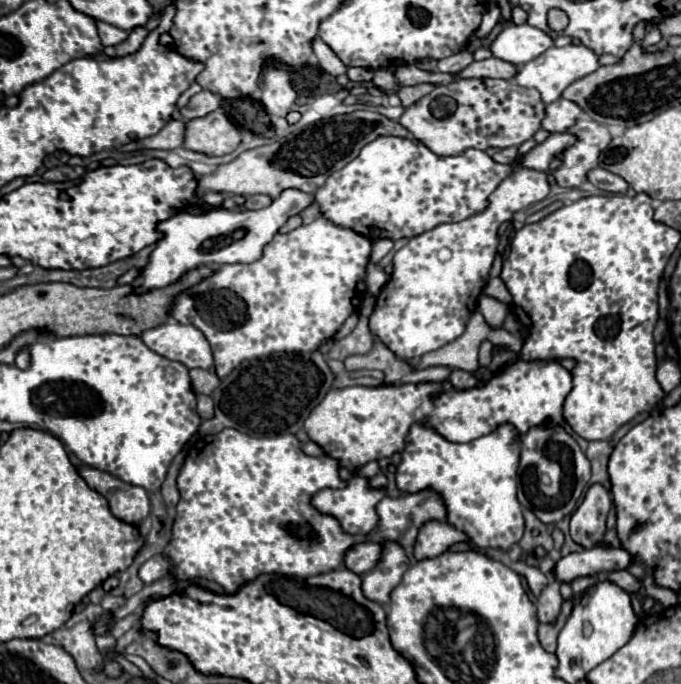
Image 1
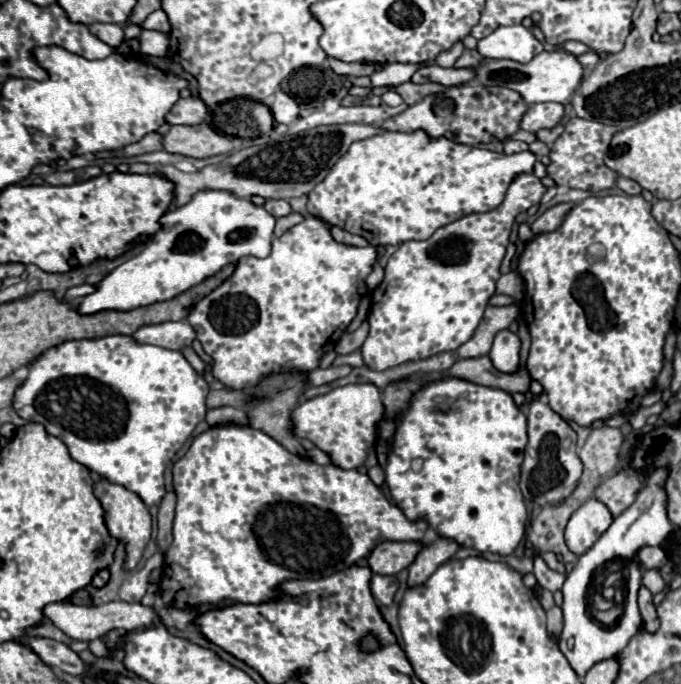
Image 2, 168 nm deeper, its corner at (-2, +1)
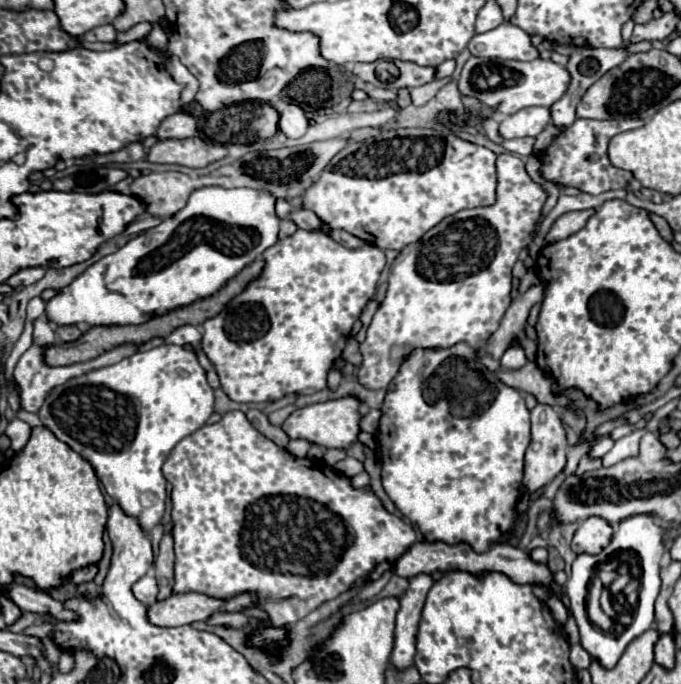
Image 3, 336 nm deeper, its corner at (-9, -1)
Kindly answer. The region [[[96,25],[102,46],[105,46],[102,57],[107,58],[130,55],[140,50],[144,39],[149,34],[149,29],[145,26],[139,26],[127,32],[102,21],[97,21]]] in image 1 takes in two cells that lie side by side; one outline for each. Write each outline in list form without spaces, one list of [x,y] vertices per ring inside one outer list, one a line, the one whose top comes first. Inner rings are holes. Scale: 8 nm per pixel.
[[[97,21],[96,25],[102,46],[118,45],[124,42],[129,36],[129,32],[108,23]]]
[[[139,26],[129,31],[129,36],[126,40],[118,45],[105,46],[102,57],[120,57],[123,55],[130,55],[142,46],[144,39],[149,34],[149,29],[145,26]]]

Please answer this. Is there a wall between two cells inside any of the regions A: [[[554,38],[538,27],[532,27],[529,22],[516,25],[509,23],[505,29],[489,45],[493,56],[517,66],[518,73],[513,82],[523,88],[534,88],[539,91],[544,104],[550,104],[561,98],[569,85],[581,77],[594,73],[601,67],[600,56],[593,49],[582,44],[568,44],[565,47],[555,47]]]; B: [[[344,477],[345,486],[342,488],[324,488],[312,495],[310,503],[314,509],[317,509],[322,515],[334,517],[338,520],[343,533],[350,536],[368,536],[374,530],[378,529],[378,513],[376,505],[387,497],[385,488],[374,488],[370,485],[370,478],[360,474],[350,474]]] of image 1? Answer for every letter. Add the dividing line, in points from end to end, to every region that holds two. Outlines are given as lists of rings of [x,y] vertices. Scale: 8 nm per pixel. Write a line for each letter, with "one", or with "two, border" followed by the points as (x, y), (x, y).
A: two, border (553, 46), (550, 46), (528, 62), (517, 67)
B: one

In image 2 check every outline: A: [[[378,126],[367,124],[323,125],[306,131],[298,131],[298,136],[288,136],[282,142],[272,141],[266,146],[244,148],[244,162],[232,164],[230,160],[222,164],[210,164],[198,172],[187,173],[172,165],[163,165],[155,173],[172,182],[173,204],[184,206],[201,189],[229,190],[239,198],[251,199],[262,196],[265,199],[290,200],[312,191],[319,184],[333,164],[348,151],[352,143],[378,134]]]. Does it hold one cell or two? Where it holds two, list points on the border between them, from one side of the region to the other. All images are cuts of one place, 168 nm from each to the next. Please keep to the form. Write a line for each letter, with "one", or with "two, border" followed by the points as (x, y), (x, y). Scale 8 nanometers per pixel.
A: one

